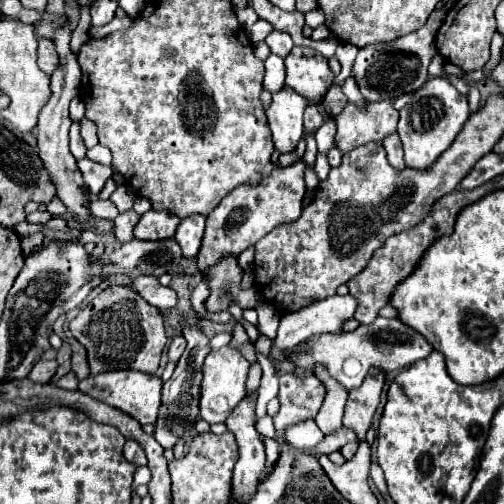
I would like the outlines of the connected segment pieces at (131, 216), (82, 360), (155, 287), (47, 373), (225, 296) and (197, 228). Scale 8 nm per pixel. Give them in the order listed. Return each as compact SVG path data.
M130 209L130 211L126 211L126 213L120 213L120 215L114 219L116 233L118 233L118 237L122 237L122 241L128 241L128 239L134 237L134 235L132 235L132 229L134 229L134 225L138 223L138 219L140 219L140 215L138 215L134 209Z
M70 339L72 345L72 371L78 375L78 379L84 379L90 375L90 365L88 365L88 355L82 343L76 339Z
M140 275L140 277L132 277L132 285L130 285L142 299L146 299L150 305L168 311L176 305L176 293L170 287L162 287L158 277L150 277L150 275Z
M54 359L52 361L38 361L28 377L34 383L50 383L52 377L56 375L56 369L58 369L58 361L54 361Z
M236 255L222 257L216 265L208 269L208 289L210 295L206 299L206 311L218 313L226 311L230 303L238 303L242 309L256 307L258 291L256 289L242 289L242 277L244 269L238 263Z
M200 213L180 221L176 229L176 241L182 245L182 253L186 253L186 259L192 259L198 255L204 227L206 227L206 217Z

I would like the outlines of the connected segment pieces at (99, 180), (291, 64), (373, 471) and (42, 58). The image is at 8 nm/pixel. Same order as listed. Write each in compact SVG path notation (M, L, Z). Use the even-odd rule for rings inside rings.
M88 157L80 159L80 161L78 161L78 167L80 167L82 175L84 175L86 185L90 187L90 191L92 191L94 195L98 195L98 193L102 191L106 179L112 175L112 169L110 169L110 167L100 165L100 163L96 163L96 161L90 161Z
M294 47L286 57L286 85L318 103L334 81L328 59L310 47Z
M371 462L369 477L374 481L376 487L382 494L388 494L384 473L378 464Z
M38 39L38 67L48 75L52 75L52 71L58 67L58 55L56 55L54 41Z

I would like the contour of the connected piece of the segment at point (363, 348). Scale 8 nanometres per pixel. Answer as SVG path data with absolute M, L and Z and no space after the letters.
M378 317L370 325L358 325L354 331L338 331L338 333L316 333L304 341L304 349L290 355L290 363L294 365L294 375L304 379L314 375L316 365L322 365L330 377L334 377L344 389L358 389L372 367L390 373L396 369L404 369L418 359L424 359L432 353L432 345L414 329L402 325L398 319Z

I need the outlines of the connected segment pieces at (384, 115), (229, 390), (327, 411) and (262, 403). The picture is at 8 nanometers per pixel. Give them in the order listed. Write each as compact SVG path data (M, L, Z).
M384 99L376 103L366 101L364 109L354 103L348 103L344 111L334 117L334 147L338 147L342 153L350 153L364 143L382 143L390 133L396 133L400 115L394 109L394 101L396 99Z
M222 347L212 351L204 361L204 379L202 379L202 397L200 397L200 417L212 423L224 423L234 407L246 397L246 379L250 363L232 347Z
M318 369L316 375L322 377L326 381L326 385L330 385L330 397L322 405L322 409L320 409L318 417L316 417L316 425L326 435L336 433L342 427L342 415L344 415L348 393L336 381L330 381L330 377L326 377L326 373L322 373L322 369Z
M258 353L258 363L262 367L262 377L260 380L259 396L256 404L256 413L259 418L267 415L267 403L271 398L278 395L279 375L274 371L271 362L262 353Z

